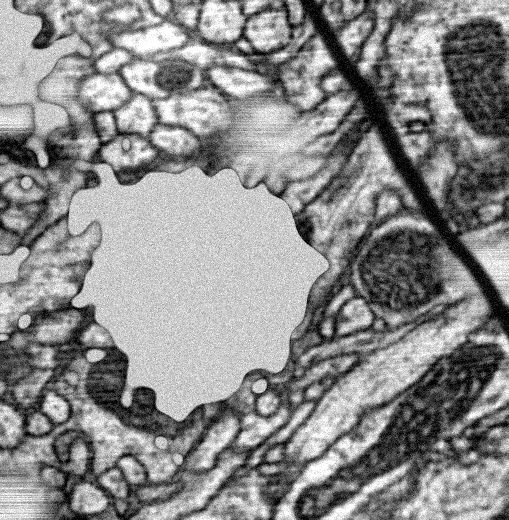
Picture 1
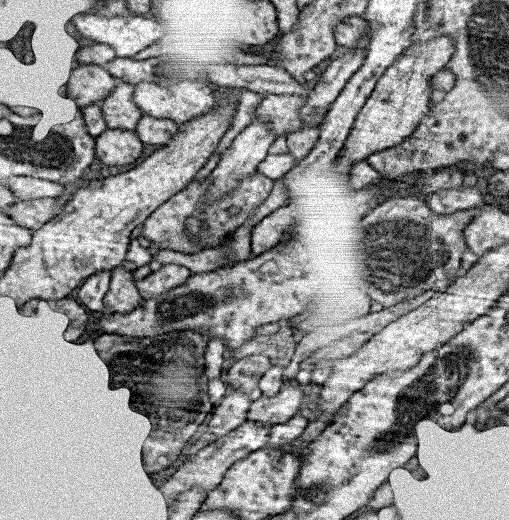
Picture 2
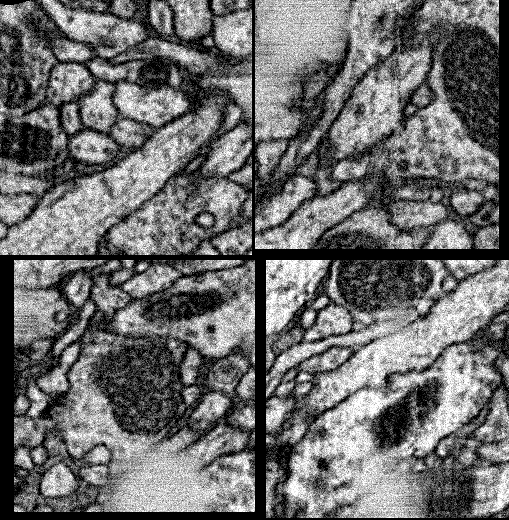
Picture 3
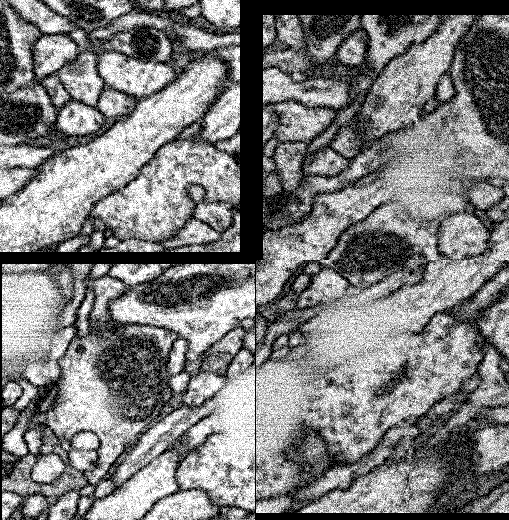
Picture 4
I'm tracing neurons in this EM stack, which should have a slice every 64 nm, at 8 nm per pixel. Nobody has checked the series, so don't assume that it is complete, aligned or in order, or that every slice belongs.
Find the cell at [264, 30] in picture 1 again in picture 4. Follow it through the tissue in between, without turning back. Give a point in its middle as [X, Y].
[228, 3]

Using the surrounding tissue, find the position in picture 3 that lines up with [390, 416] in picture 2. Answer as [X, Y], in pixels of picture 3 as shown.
[363, 437]

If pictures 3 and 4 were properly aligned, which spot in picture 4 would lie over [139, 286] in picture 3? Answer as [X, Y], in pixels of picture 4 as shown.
[128, 271]

